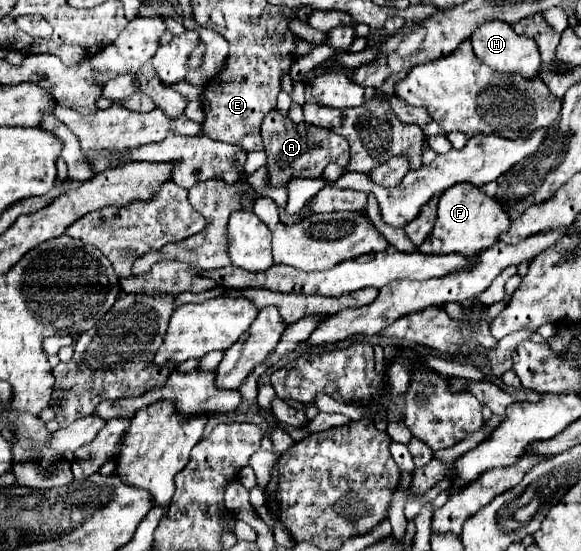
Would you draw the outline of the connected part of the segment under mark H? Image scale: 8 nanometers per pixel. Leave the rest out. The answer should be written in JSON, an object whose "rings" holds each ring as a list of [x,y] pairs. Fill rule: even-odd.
{"rings":[[[489,21],[485,25],[479,25],[473,35],[471,35],[471,45],[475,55],[489,65],[493,71],[501,71],[501,73],[511,73],[511,75],[521,75],[525,79],[533,79],[539,77],[541,71],[541,57],[539,57],[539,49],[537,43],[525,35],[517,35],[509,23],[505,21]]]}

